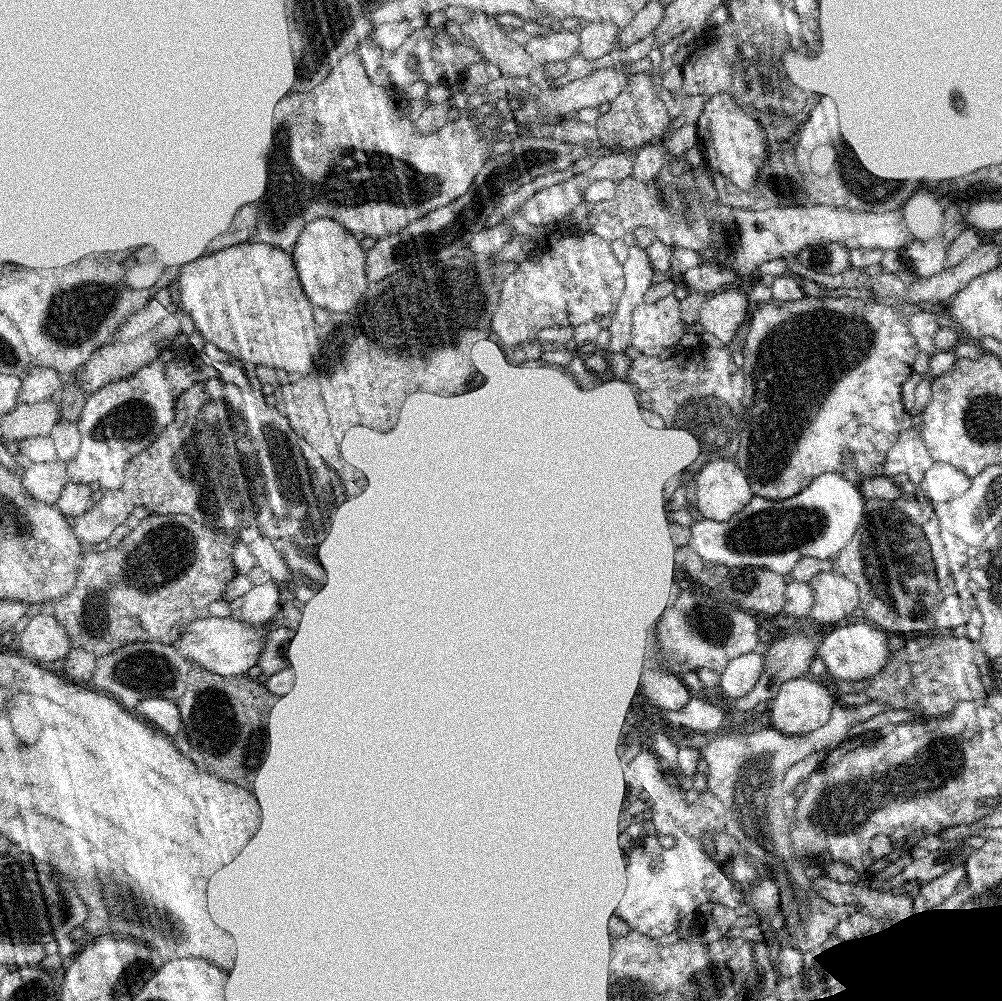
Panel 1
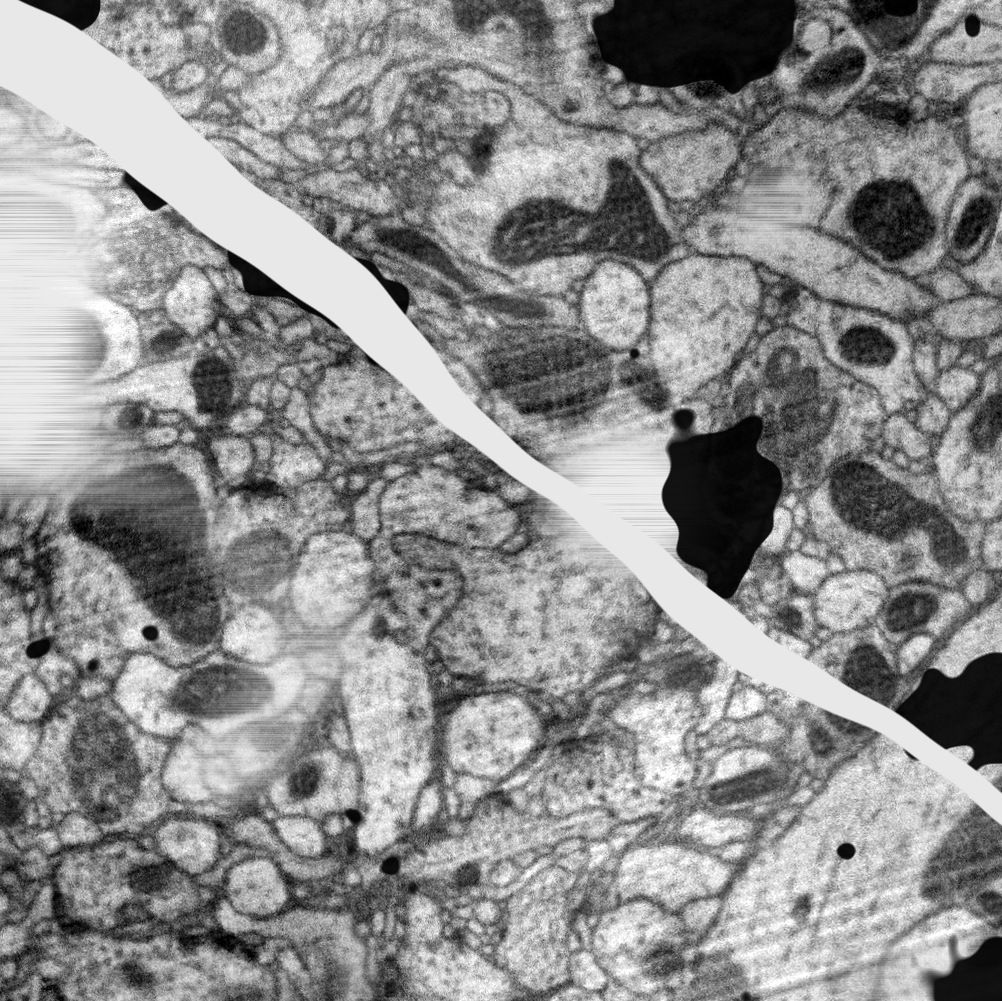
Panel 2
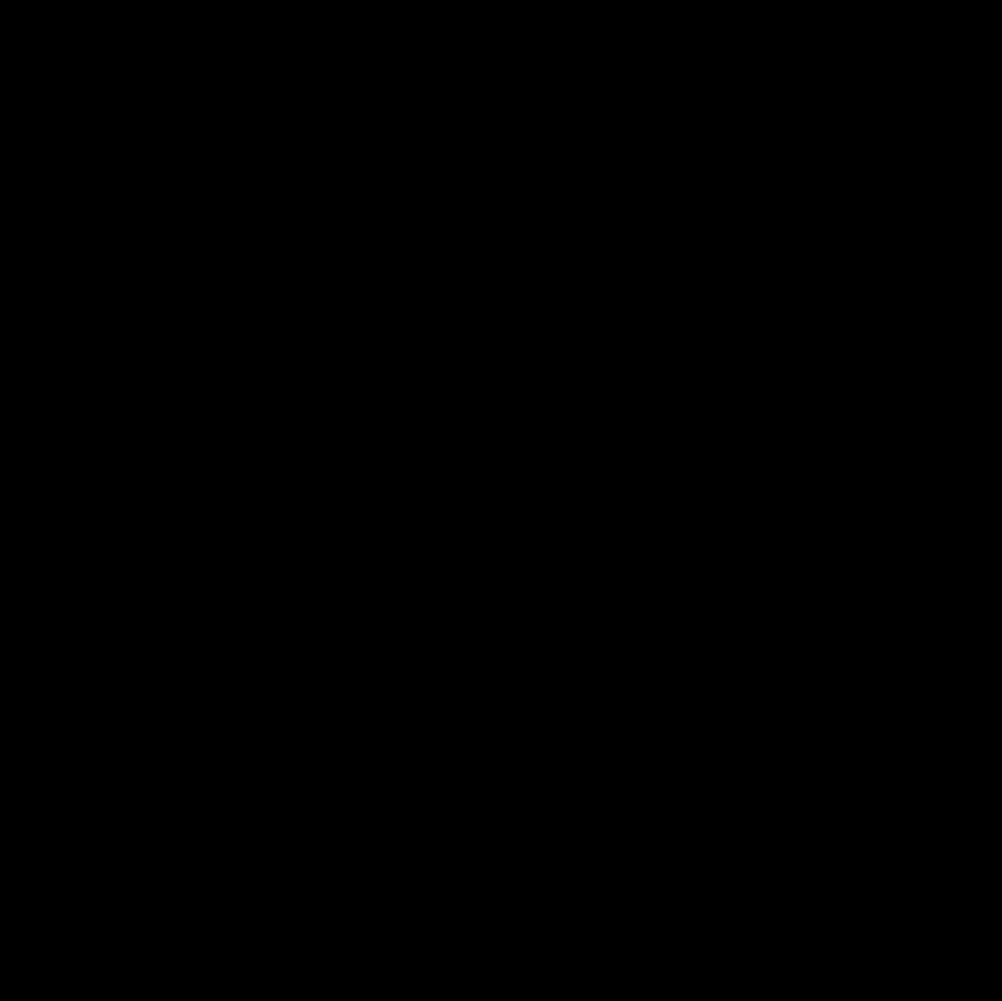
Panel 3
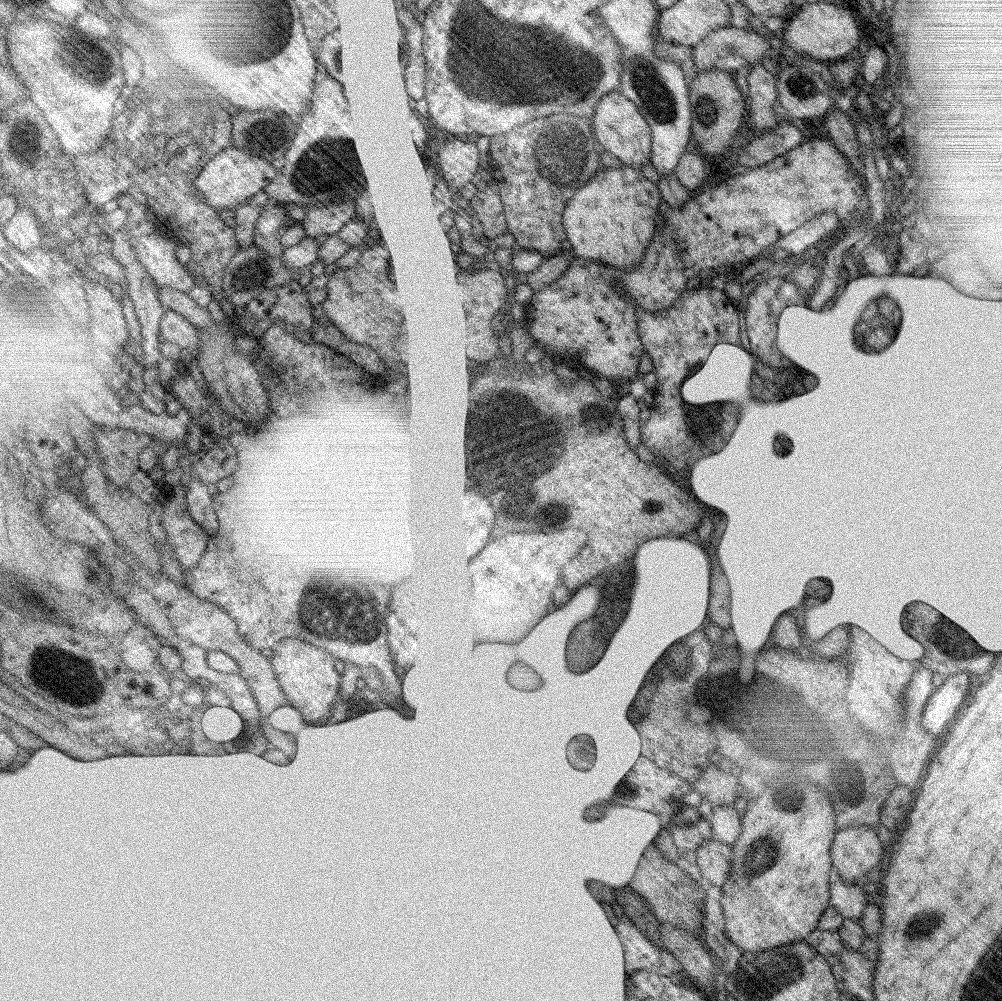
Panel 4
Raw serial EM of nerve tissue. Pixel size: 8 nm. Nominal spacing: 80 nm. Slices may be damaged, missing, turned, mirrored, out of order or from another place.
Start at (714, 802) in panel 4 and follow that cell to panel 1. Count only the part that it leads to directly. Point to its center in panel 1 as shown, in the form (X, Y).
(111, 511)

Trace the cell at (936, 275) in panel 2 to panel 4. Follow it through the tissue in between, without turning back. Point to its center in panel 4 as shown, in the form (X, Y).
(635, 906)

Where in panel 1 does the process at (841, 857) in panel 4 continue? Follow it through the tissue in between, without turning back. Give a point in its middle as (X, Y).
(45, 640)

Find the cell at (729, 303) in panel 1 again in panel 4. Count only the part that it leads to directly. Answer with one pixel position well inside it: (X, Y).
(460, 160)

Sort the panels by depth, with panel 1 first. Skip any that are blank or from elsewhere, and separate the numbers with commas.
1, 2, 4

